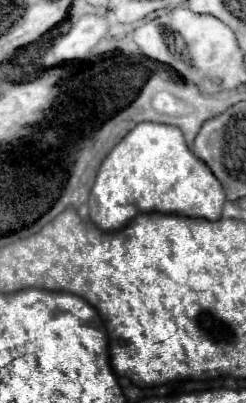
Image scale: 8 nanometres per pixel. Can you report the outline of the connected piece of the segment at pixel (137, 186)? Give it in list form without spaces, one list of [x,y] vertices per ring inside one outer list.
[[[138,123],[104,159],[90,193],[90,219],[102,231],[118,231],[140,213],[184,215],[218,221],[226,203],[224,189],[212,171],[188,149],[174,125]]]

